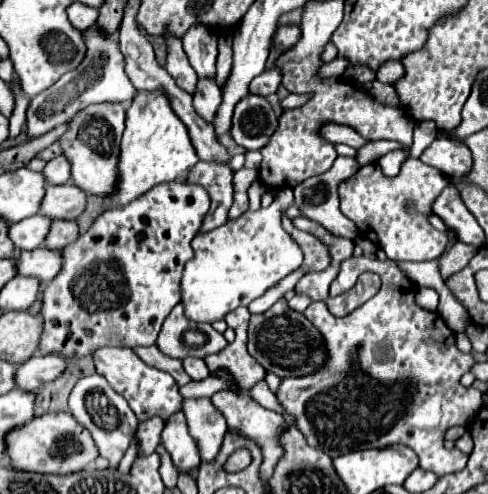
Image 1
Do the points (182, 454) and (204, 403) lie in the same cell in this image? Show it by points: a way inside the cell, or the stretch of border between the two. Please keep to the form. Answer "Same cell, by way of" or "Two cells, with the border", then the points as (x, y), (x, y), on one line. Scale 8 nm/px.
Two cells, with the border (182, 411), (185, 413), (187, 426), (189, 432), (191, 433), (191, 436), (193, 438), (196, 438), (196, 441), (199, 443), (200, 457), (202, 461)

